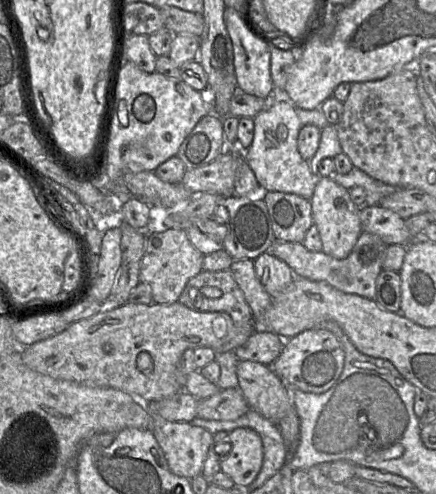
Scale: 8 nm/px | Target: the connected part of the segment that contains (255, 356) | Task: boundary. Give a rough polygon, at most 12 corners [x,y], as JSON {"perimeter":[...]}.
{"perimeter":[[254,332],[234,352],[240,360],[271,366],[285,340]]}

